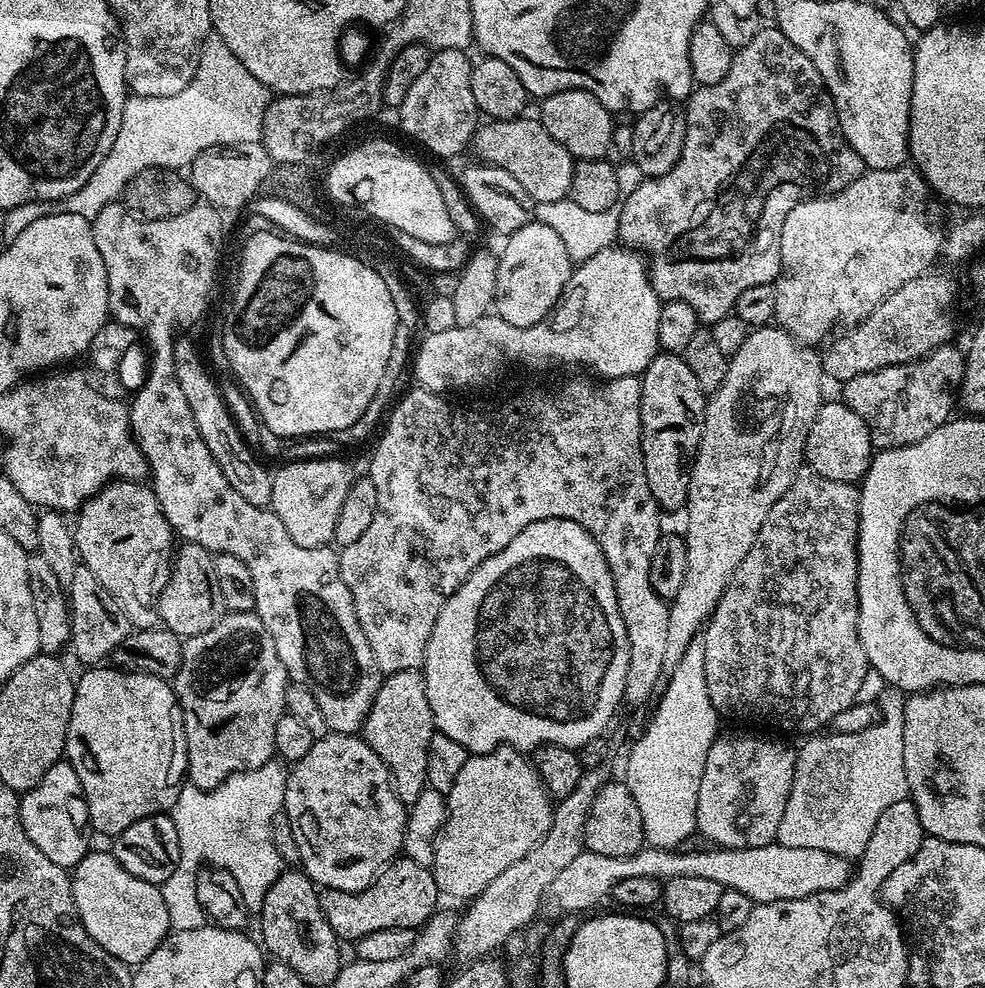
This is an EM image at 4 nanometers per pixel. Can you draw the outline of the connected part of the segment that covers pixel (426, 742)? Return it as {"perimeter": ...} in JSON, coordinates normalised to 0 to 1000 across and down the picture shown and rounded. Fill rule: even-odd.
{"perimeter":[[[425,679],[391,683],[370,729],[368,748],[394,776],[400,800],[412,816],[416,816],[435,797],[432,759],[437,759],[437,747],[442,740],[443,732],[432,706],[429,683]]]}

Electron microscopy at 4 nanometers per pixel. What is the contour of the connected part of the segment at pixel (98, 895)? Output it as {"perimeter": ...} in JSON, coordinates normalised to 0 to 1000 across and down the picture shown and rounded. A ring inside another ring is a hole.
{"perimeter":[[[106,860],[106,862],[90,861],[89,865],[83,867],[80,874],[77,876],[72,888],[73,904],[81,932],[87,945],[91,945],[91,949],[96,955],[104,957],[104,962],[108,962],[108,966],[120,970],[125,976],[131,978],[143,976],[148,970],[152,970],[152,966],[156,966],[156,962],[166,952],[173,942],[169,914],[166,914],[165,905],[159,896],[148,893],[144,889],[136,889],[136,885],[128,882],[110,860]]]}

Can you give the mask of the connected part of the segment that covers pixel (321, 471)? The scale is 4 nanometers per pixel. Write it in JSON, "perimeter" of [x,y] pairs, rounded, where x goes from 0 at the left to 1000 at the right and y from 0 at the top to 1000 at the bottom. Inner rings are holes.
{"perimeter":[[[305,464],[302,470],[279,475],[276,484],[275,515],[290,532],[290,540],[303,549],[303,553],[327,555],[339,548],[339,532],[343,532],[343,519],[347,507],[355,496],[359,479],[349,466],[330,464]]]}

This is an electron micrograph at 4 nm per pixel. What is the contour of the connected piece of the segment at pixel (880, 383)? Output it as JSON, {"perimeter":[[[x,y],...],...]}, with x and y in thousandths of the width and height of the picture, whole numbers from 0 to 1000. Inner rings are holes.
{"perimeter":[[[965,347],[956,348],[934,364],[912,370],[899,370],[895,374],[887,374],[883,379],[871,379],[871,383],[856,386],[855,407],[881,428],[881,437],[890,454],[915,453],[921,449],[936,447],[936,443],[948,439],[948,435],[952,435],[968,420],[966,412],[969,414],[972,412],[975,389],[979,386],[981,360],[976,353],[974,356],[966,351]]]}

